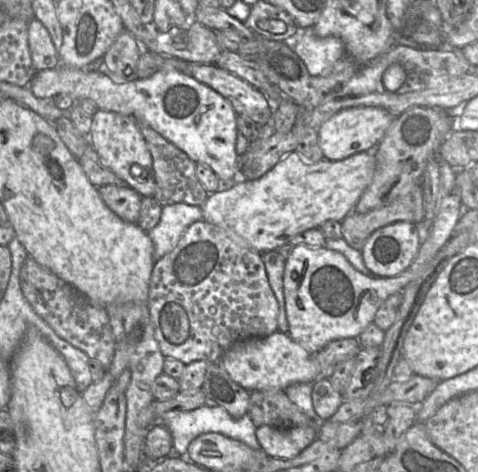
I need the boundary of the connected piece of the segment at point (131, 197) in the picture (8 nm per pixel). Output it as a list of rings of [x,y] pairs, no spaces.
[[[103,185],[97,187],[106,206],[122,220],[137,223],[142,197],[127,185]]]

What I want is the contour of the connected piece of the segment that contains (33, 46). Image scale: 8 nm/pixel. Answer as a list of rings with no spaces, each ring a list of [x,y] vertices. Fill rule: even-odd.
[[[36,18],[28,24],[28,43],[36,71],[52,69],[61,63],[47,28]]]

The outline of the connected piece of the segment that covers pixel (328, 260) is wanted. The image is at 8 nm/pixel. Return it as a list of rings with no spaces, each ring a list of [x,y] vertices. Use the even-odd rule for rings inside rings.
[[[439,158],[439,172],[438,213],[416,257],[399,275],[389,278],[365,275],[355,269],[338,251],[325,246],[313,248],[303,244],[293,246],[285,262],[283,280],[288,335],[310,354],[316,356],[321,349],[335,340],[359,338],[366,327],[374,321],[376,312],[383,302],[389,296],[403,292],[453,235],[460,217],[460,189],[456,183],[456,172],[442,158]]]

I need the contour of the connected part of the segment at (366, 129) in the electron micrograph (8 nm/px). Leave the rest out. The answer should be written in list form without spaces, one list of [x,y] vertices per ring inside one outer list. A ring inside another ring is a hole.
[[[378,107],[343,109],[319,127],[318,144],[325,159],[343,160],[356,153],[375,150],[393,121],[394,117],[391,114]]]

